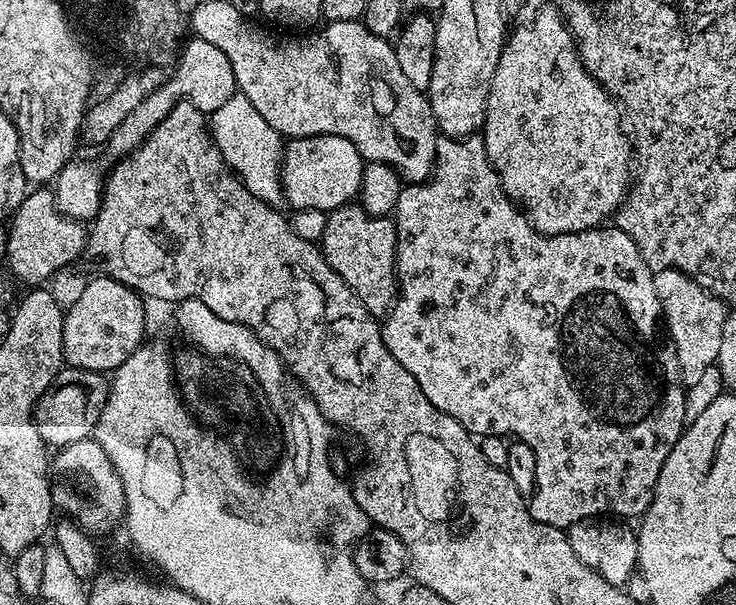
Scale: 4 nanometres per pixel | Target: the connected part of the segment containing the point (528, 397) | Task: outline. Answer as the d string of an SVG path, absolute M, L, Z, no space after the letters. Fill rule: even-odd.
M480 134L465 136L463 140L437 139L436 163L432 175L423 182L408 182L401 187L394 223L398 291L391 310L383 317L382 331L386 350L390 350L390 354L394 354L397 362L406 366L410 374L414 374L414 382L418 382L422 394L426 394L426 398L430 398L430 402L434 402L438 410L450 414L450 418L457 420L462 427L476 428L480 420L476 420L476 396L468 392L468 388L472 388L472 384L468 384L468 380L472 380L472 364L468 364L468 360L476 356L476 344L488 344L488 340L500 340L500 344L496 344L496 356L508 356L508 360L512 360L512 352L520 352L520 360L524 360L524 364L520 364L520 372L512 372L516 380L508 376L508 388L512 388L512 392L504 396L504 404L500 404L500 400L496 400L496 404L488 404L488 412L492 412L488 420L492 420L492 424L500 428L497 436L504 438L512 435L512 438L519 443L534 450L536 491L531 493L527 506L535 520L539 524L549 524L566 530L571 524L576 524L580 520L603 517L603 512L613 512L616 515L613 517L616 518L643 517L644 511L652 501L652 491L656 489L662 462L670 458L670 450L674 450L674 442L678 442L678 438L683 434L690 411L688 412L688 404L684 401L686 388L681 383L680 364L676 361L676 346L666 339L662 331L662 298L654 286L654 273L642 258L638 246L632 241L632 236L615 226L601 226L574 234L553 236L542 234L502 190L498 174L492 169L492 164L488 160L484 137ZM440 224L492 224L492 324L488 324L488 292L484 292L488 284L480 284L480 280L476 280L476 276L484 276L484 272L480 272L480 264L476 264L476 260L468 260L468 252L464 252L464 236L460 236L460 232L448 232L448 228L440 228ZM528 344L532 344L532 364L528 364Z

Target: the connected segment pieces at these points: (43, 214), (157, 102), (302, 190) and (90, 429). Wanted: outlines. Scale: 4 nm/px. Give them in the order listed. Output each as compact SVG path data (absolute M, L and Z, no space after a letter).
M40 186L29 191L23 202L10 217L8 230L8 258L6 267L21 280L24 286L40 286L52 279L57 272L65 271L71 260L86 252L90 236L84 233L85 225L79 220L63 216L56 208L53 189Z
M194 36L192 40L183 43L179 51L180 60L178 68L169 75L167 83L159 88L158 94L154 94L146 104L138 106L138 110L122 124L122 128L116 132L112 140L112 150L110 156L120 156L128 148L132 148L144 134L152 128L152 124L160 124L164 121L169 113L172 112L174 105L183 98L187 103L203 112L206 116L216 112L237 93L236 79L234 78L233 66L226 54L218 50L213 43L207 42L206 39Z
M298 136L289 139L282 148L282 159L280 161L280 186L282 189L282 196L285 201L289 200L296 208L313 208L319 214L327 214L340 208L342 205L349 203L359 193L360 183L362 182L362 170L364 169L366 161L360 156L360 151L354 146L354 142L350 142L344 136Z
M72 370L68 381L57 383L42 394L36 403L34 419L38 434L49 449L59 450L67 444L89 439L95 433L96 423L106 406L110 384L101 373Z

